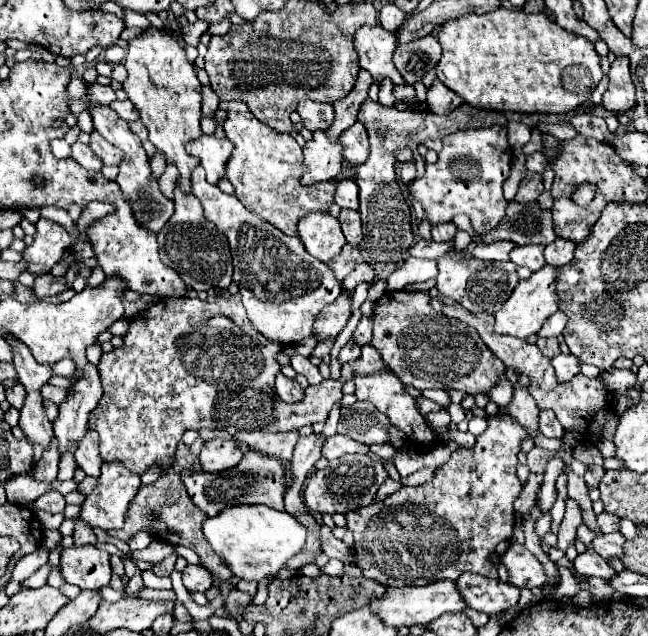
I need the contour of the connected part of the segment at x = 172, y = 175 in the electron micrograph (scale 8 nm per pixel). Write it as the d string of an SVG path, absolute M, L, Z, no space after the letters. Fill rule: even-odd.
M168 164L166 166L166 172L160 176L158 184L160 184L160 190L162 194L166 194L168 200L174 198L174 188L176 188L176 178L178 178L178 168L174 164Z

